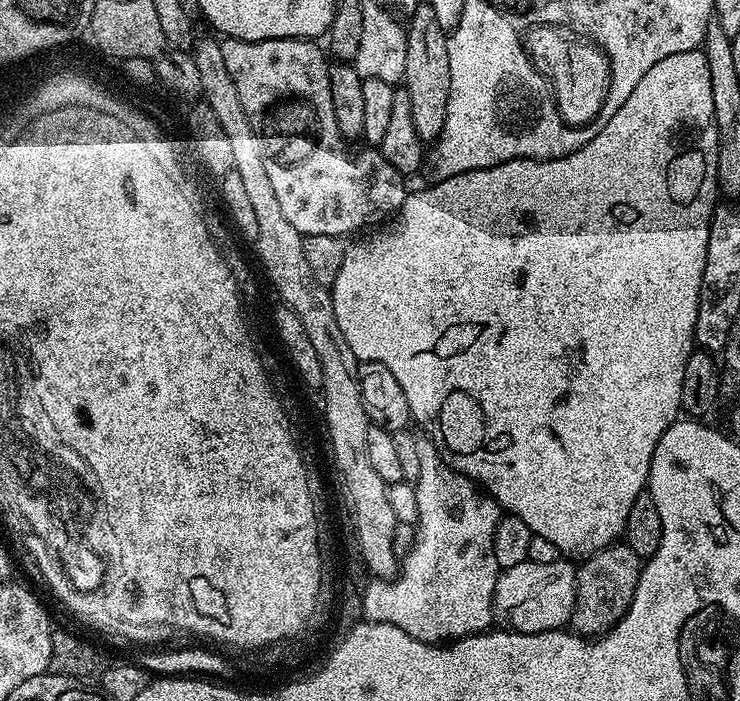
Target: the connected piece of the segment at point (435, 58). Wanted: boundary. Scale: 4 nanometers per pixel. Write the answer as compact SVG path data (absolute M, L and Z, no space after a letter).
M422 2L409 17L406 26L407 46L403 85L410 94L414 128L420 139L435 141L445 125L446 103L450 92L450 58L448 34L442 30L435 17L434 8Z

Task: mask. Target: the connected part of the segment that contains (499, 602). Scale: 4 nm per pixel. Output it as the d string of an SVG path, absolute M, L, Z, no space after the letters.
M564 558L552 563L536 563L527 559L516 566L503 569L497 576L493 600L497 619L501 619L505 623L503 625L513 632L542 633L563 629L571 621L573 606L576 605L576 569L571 561Z

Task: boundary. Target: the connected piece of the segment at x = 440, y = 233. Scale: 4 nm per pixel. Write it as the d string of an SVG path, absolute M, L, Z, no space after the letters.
M697 50L697 51L694 51L694 52L683 52L683 53L682 53L682 54L670 54L670 58L662 58L662 62L658 62L658 66L650 66L650 70L649 70L649 71L648 71L648 73L647 73L647 74L646 74L646 75L645 75L645 76L644 76L644 77L643 77L643 78L642 78L642 82L638 82L638 86L634 86L634 90L633 90L633 91L632 91L632 93L631 93L631 94L630 94L630 98L628 98L628 99L627 99L627 100L626 100L626 102L622 102L622 110L618 110L618 114L614 114L614 118L610 118L610 122L606 122L606 126L605 126L605 127L604 127L604 128L603 128L603 130L601 130L601 131L600 131L600 132L599 132L599 133L598 133L598 135L596 135L596 137L595 137L595 138L593 138L593 140L591 140L591 141L590 141L590 142L586 142L586 146L582 146L582 147L581 147L581 148L579 148L579 149L578 149L578 150L574 150L574 154L566 154L566 155L565 155L565 156L563 156L563 157L562 157L562 158L558 158L558 159L557 159L557 160L511 160L511 161L510 161L510 162L502 162L502 163L501 163L501 164L499 164L499 165L498 165L498 166L494 166L494 167L493 167L493 168L479 168L479 169L478 169L478 170L470 170L470 171L469 171L469 172L463 172L463 173L462 173L462 174L454 174L454 178L446 178L446 179L445 179L445 180L436 180L436 181L435 181L435 182L432 182L432 185L430 185L430 186L429 186L429 188L424 188L424 189L422 189L422 190L421 190L421 192L412 192L412 191L409 191L409 192L408 192L408 193L407 193L407 195L405 195L405 198L404 198L404 204L403 204L403 205L402 205L402 206L401 206L401 208L400 208L400 211L399 211L399 213L398 213L398 221L399 221L399 220L400 220L400 224L396 224L396 225L394 225L394 226L393 226L393 228L392 228L392 229L390 229L390 230L389 230L389 232L380 232L380 233L378 233L378 234L377 234L377 236L376 236L376 237L374 237L374 238L373 238L373 240L372 240L372 241L368 241L368 240L360 240L360 241L358 241L358 242L357 242L357 244L356 244L356 245L354 245L354 246L353 246L353 248L352 248L352 245L351 245L351 247L349 247L349 248L348 248L348 249L347 249L347 251L345 251L345 254L344 254L344 261L343 261L343 262L342 262L342 266L341 266L341 267L340 267L340 269L339 269L339 270L338 270L338 278L334 278L334 282L333 282L333 283L332 283L332 286L331 286L331 289L330 289L330 291L331 291L331 294L332 294L332 301L333 301L333 302L334 302L334 318L338 318L338 327L340 327L340 328L341 328L341 329L342 329L342 335L344 335L344 337L345 337L345 338L346 338L346 343L348 343L348 345L350 345L350 350L354 350L354 354L355 354L355 355L356 355L356 359L357 359L357 360L359 360L359 361L361 361L361 362L367 362L367 361L369 361L369 360L376 360L376 361L377 361L377 362L379 362L379 364L381 364L381 365L382 365L382 366L386 366L386 367L387 367L387 368L388 368L388 369L389 369L389 370L390 370L390 374L394 374L394 376L395 376L395 377L396 377L396 378L398 378L398 386L402 386L402 387L403 387L403 388L404 388L404 389L405 389L405 390L406 390L406 402L410 402L410 414L411 414L411 415L412 415L412 420L413 420L413 421L415 421L415 423L417 423L417 422L418 422L418 423L420 423L420 424L421 424L421 426L422 426L422 427L424 427L424 428L428 428L428 432L429 432L429 433L428 433L428 432L427 432L427 435L428 435L428 436L429 436L429 437L430 437L430 439L431 439L431 441L432 441L432 443L433 443L433 444L435 444L435 445L437 445L437 446L439 446L439 450L440 450L440 455L441 455L441 456L443 456L443 457L444 457L444 459L445 459L445 460L447 460L447 461L448 461L448 465L450 465L450 467L452 467L452 469L453 469L453 470L455 470L455 471L456 471L456 472L461 472L461 473L462 473L462 475L463 475L463 476L468 476L468 477L469 477L469 478L471 478L471 479L472 479L472 480L474 480L474 481L476 481L476 483L477 483L477 485L479 485L479 487L480 487L480 488L481 488L481 489L483 489L483 491L485 491L485 492L487 492L487 493L488 493L488 495L489 495L489 496L491 496L491 497L492 497L492 499L493 499L493 500L495 500L495 501L496 501L496 503L497 503L497 504L499 504L499 505L500 505L500 507L501 507L501 509L503 509L503 511L504 511L504 512L505 512L505 513L508 513L508 514L511 514L511 515L513 515L513 516L517 516L517 517L518 517L518 518L522 518L522 522L526 522L526 526L530 526L530 530L531 530L531 531L532 531L532 535L533 535L533 536L541 536L541 537L542 537L542 538L546 538L546 542L554 542L554 546L558 546L558 550L559 550L559 551L560 551L560 554L561 554L561 557L564 557L564 558L575 558L575 557L574 557L574 556L580 556L580 557L579 557L579 558L587 558L587 557L589 557L589 556L593 556L593 555L594 555L594 554L595 554L595 553L596 553L596 552L600 552L600 551L602 551L602 549L603 549L603 548L606 548L606 547L608 547L608 545L609 545L609 544L614 544L614 543L617 543L617 541L619 541L619 540L620 540L620 539L621 539L621 537L623 537L623 534L624 534L624 527L625 527L625 526L626 526L626 518L627 518L627 517L628 517L628 515L629 515L629 514L630 514L630 506L634 506L634 498L638 498L638 497L639 497L639 496L641 496L641 494L642 494L642 493L643 493L643 492L644 492L644 491L645 491L645 488L646 488L646 485L647 485L647 483L648 483L648 475L649 475L649 474L650 474L650 462L651 462L651 461L652 461L652 455L653 455L653 454L654 454L654 450L655 450L655 449L656 449L656 447L657 447L657 446L658 446L658 438L662 438L662 434L666 434L666 430L667 430L667 429L668 429L668 427L670 427L670 425L672 425L672 423L673 423L673 422L675 422L675 421L676 421L676 420L677 420L677 418L678 418L678 417L679 417L679 416L680 416L680 415L681 415L681 410L680 410L680 399L681 399L681 398L682 398L682 374L683 374L683 373L684 373L684 371L685 371L685 370L686 370L686 362L687 362L687 361L688 361L688 359L690 359L690 357L692 357L692 353L693 353L693 351L694 351L694 341L695 341L695 339L696 339L696 319L697 319L697 318L698 318L698 298L699 298L699 297L700 297L700 291L701 291L701 290L702 290L702 274L703 274L703 273L704 273L704 271L705 271L705 270L706 270L706 246L707 246L707 245L708 245L708 243L709 243L709 242L710 242L710 222L711 222L711 221L712 221L712 213L713 213L713 212L715 212L715 211L716 211L716 206L717 206L717 203L718 203L718 185L717 185L717 183L716 183L716 171L717 171L717 170L718 170L718 126L717 126L717 125L716 125L716 119L715 119L715 118L714 118L714 98L713 98L713 97L712 97L712 82L711 82L711 80L710 80L710 66L709 66L709 65L708 65L708 63L707 63L707 62L706 62L706 58L705 58L705 57L704 57L704 53L703 53L703 51L700 51L700 50Z

